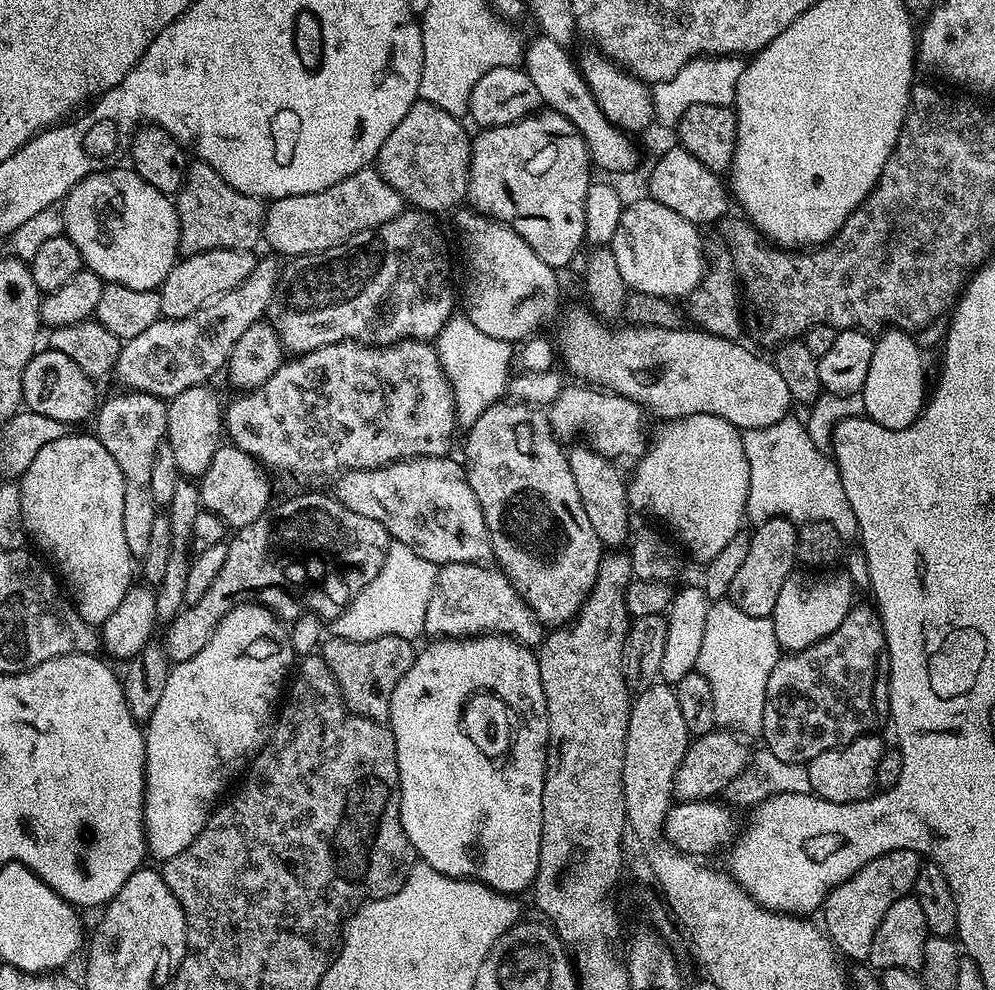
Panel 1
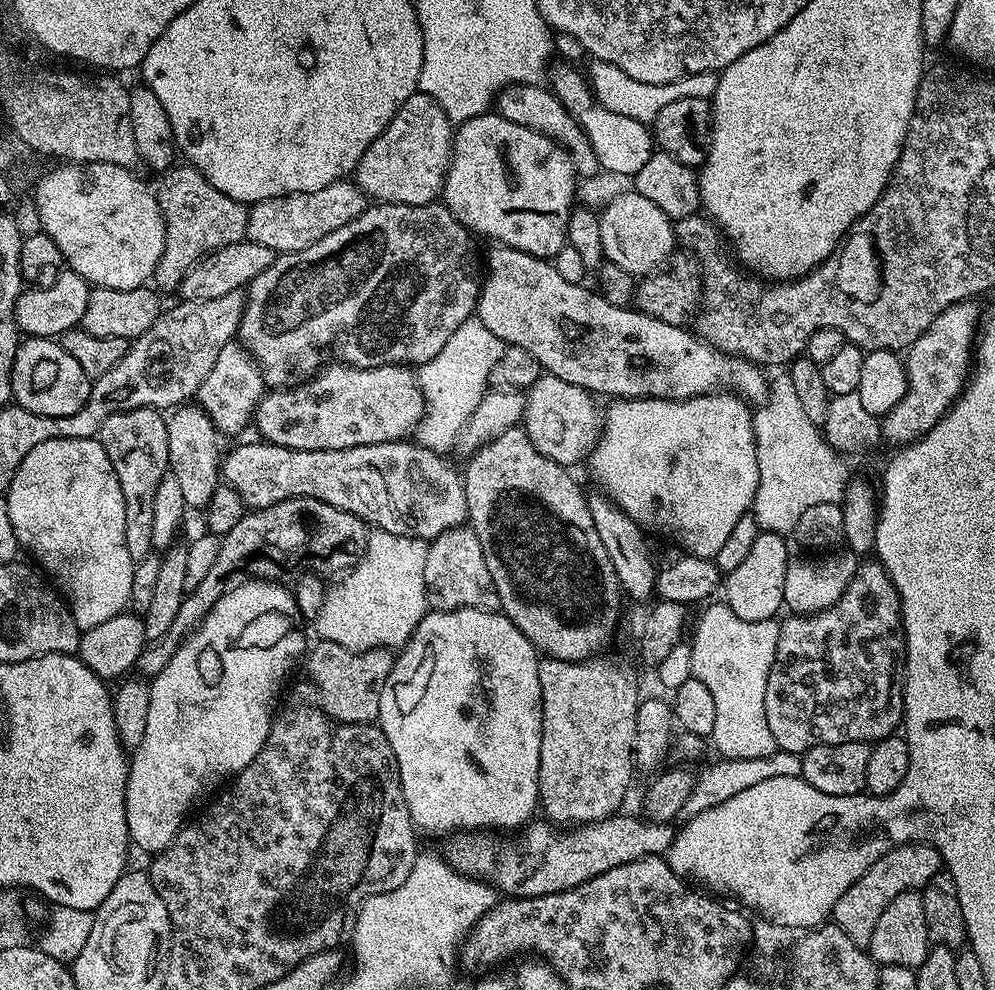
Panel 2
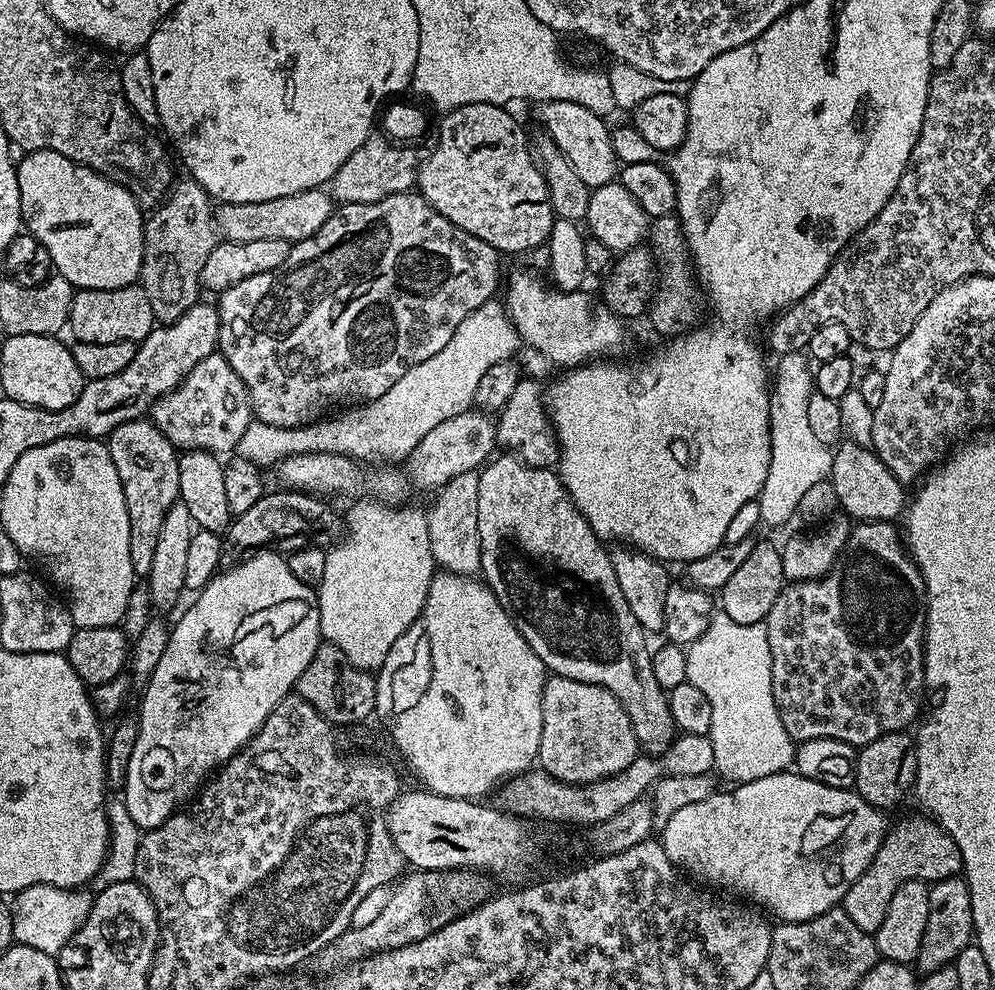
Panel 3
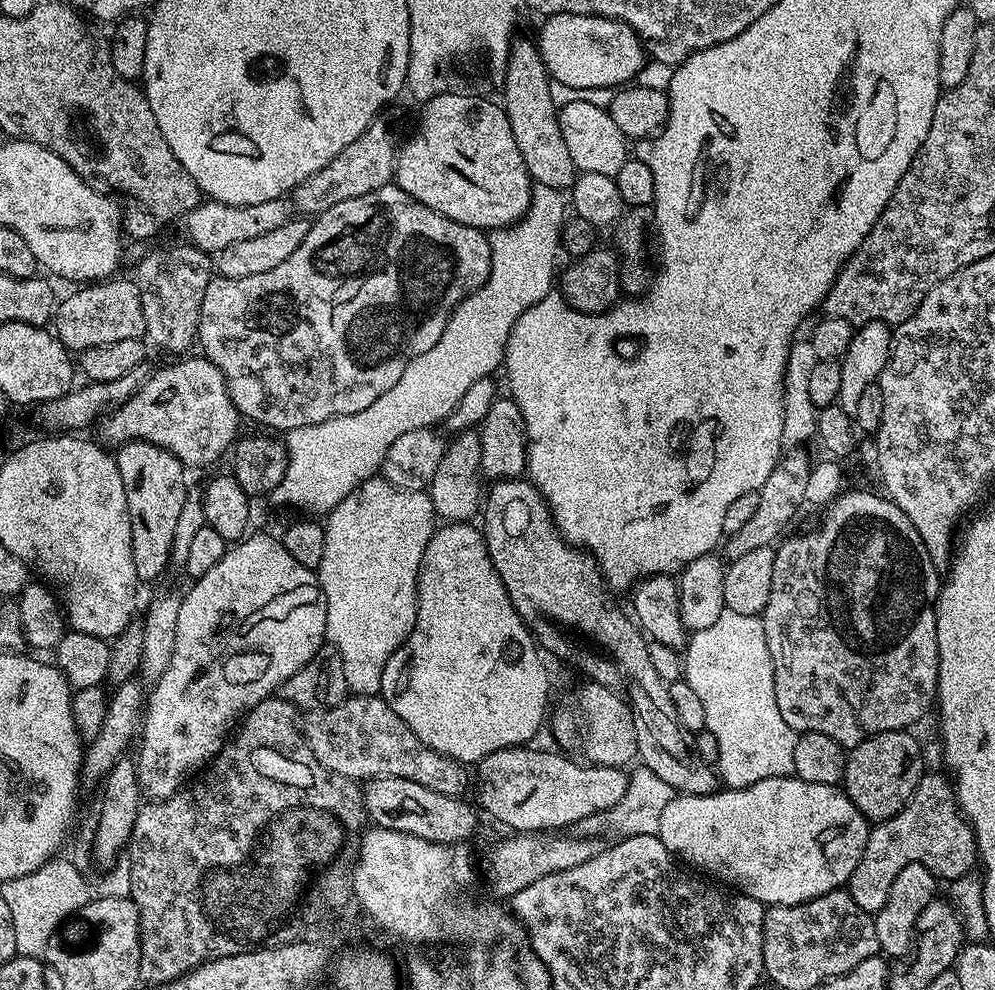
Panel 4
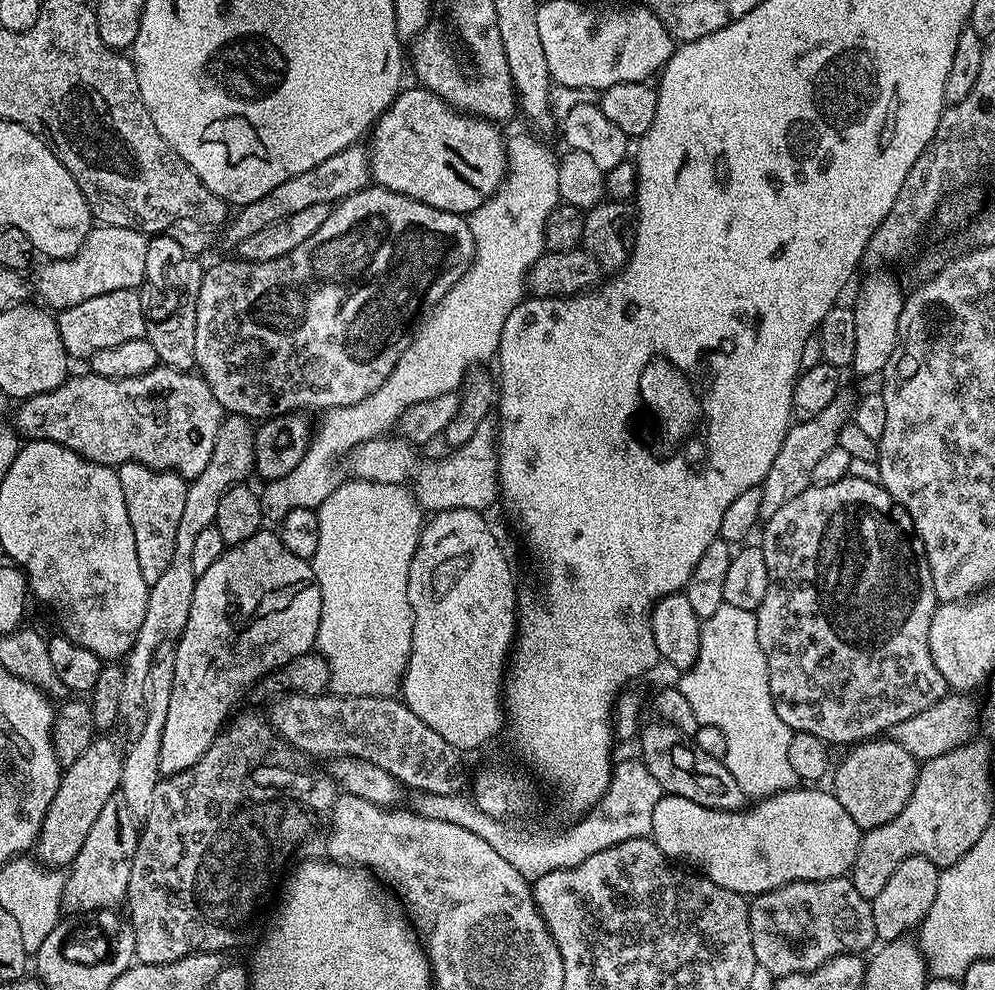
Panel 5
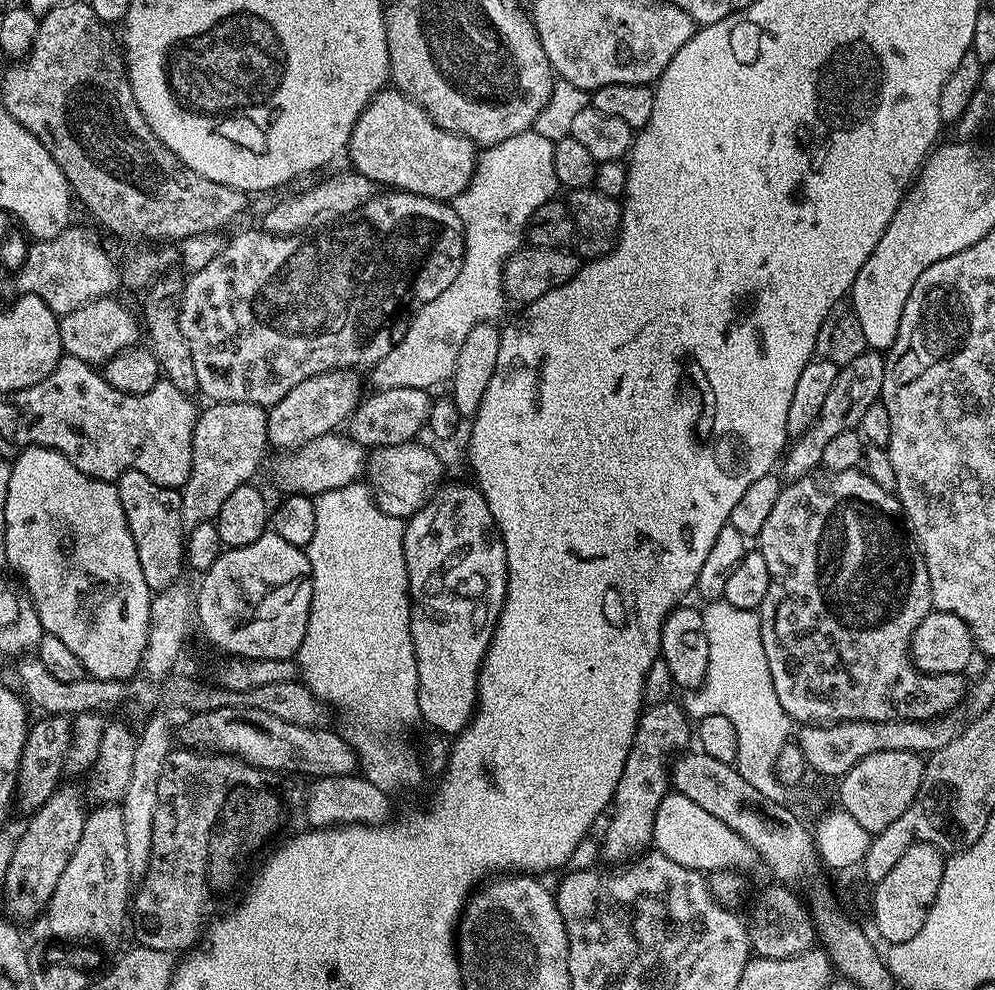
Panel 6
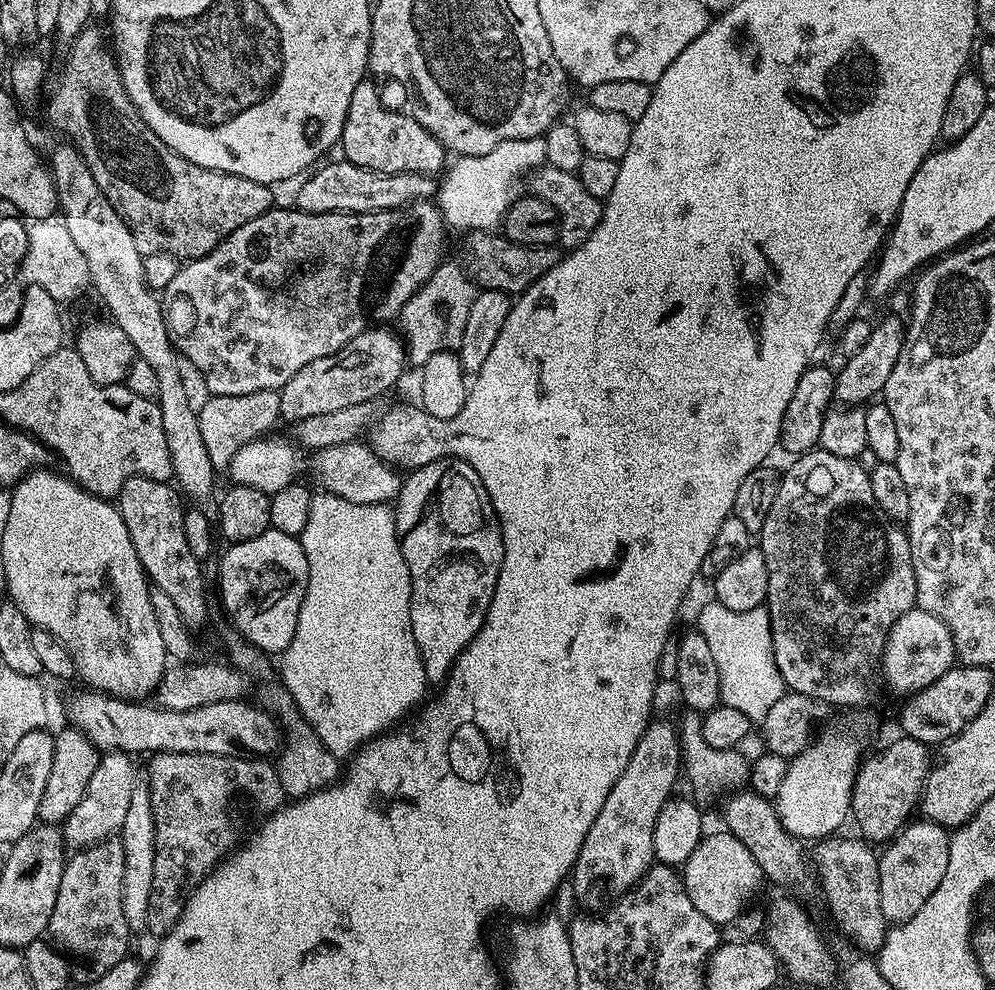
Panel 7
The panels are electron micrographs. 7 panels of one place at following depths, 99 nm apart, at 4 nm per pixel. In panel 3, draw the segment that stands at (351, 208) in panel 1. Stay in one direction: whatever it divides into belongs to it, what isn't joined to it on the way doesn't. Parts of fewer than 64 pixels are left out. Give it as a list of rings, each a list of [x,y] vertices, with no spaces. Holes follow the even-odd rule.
[[[311,188],[298,194],[286,194],[286,198],[274,198],[270,202],[217,203],[214,208],[219,235],[230,242],[259,242],[282,238],[289,242],[305,240],[316,235],[334,211],[334,201],[324,188]]]

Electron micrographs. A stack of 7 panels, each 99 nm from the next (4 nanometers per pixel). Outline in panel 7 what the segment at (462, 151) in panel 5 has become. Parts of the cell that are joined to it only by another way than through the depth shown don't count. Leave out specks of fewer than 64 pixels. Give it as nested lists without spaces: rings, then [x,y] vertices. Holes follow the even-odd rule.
[[[365,78],[362,82],[358,82],[358,86],[354,86],[354,94],[350,94],[350,108],[346,110],[346,122],[342,126],[339,147],[341,149],[344,148],[344,152],[342,152],[343,159],[349,160],[354,166],[362,166],[366,170],[374,170],[382,174],[402,174],[403,172],[427,172],[429,174],[436,174],[436,171],[438,171],[440,167],[442,167],[441,169],[445,167],[444,156],[446,157],[446,150],[438,142],[438,138],[434,138],[434,134],[430,134],[426,131],[423,126],[418,123],[415,115],[409,114],[409,116],[407,116],[404,112],[395,112],[394,109],[387,108],[387,106],[380,101],[379,90],[371,84],[371,79],[368,78]]]

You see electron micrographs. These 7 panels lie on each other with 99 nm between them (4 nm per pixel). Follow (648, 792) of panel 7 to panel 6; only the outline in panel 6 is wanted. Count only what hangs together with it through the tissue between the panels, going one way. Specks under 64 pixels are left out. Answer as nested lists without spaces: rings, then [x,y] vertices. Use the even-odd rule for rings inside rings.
[[[675,699],[649,704],[641,711],[634,742],[628,751],[622,778],[618,778],[614,803],[607,817],[608,829],[604,832],[604,841],[601,839],[598,844],[599,855],[603,859],[605,856],[609,865],[623,865],[653,847],[654,818],[662,798],[670,791],[670,758],[683,753],[693,740],[690,717]]]

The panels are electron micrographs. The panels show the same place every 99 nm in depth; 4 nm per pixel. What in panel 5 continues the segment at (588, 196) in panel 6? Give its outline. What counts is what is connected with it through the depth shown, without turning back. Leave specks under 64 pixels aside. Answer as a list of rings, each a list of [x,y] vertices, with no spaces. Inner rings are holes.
[[[605,198],[599,204],[584,212],[582,247],[566,250],[565,252],[545,250],[538,258],[538,262],[534,262],[534,266],[528,271],[527,291],[536,298],[578,296],[580,293],[589,291],[601,283],[600,264],[608,271],[608,274],[619,272],[630,258],[632,246],[635,243],[635,207],[631,203],[622,200]]]

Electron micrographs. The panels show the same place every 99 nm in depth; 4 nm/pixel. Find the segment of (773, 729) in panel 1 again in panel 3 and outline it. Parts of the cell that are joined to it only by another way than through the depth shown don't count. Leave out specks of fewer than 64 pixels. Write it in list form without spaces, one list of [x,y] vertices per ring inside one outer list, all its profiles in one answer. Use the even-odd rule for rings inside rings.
[[[886,521],[860,522],[853,527],[848,538],[848,546],[842,553],[842,559],[836,567],[819,580],[798,580],[785,583],[778,594],[778,602],[770,606],[766,621],[772,655],[772,689],[782,726],[786,726],[793,741],[799,742],[810,738],[834,738],[853,746],[863,746],[882,738],[891,732],[903,732],[912,719],[915,721],[922,712],[924,694],[924,614],[926,611],[926,589],[924,579],[908,554],[905,541],[896,533],[897,525]]]

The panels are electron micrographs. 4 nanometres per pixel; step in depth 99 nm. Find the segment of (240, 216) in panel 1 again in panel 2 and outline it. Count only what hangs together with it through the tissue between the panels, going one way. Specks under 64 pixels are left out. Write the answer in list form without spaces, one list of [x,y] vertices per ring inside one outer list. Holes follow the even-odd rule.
[[[187,162],[169,168],[159,180],[160,185],[155,185],[154,191],[166,226],[166,242],[162,256],[158,258],[154,284],[161,293],[175,293],[184,275],[196,265],[200,257],[223,244],[236,244],[245,239],[249,205],[240,204],[234,198],[222,194],[222,190],[214,190],[204,175]]]

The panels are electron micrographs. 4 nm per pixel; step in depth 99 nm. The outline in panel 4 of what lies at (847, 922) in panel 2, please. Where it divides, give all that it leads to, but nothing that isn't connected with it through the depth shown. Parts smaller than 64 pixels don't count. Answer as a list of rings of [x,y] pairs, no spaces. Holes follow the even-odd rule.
[[[931,772],[921,776],[914,794],[908,799],[906,806],[902,806],[898,814],[894,814],[889,820],[879,821],[868,833],[866,850],[862,850],[862,858],[858,858],[858,866],[854,866],[854,874],[850,874],[846,885],[850,897],[854,898],[858,906],[868,913],[874,914],[882,910],[886,902],[886,894],[890,894],[890,886],[898,870],[902,870],[902,866],[911,864],[926,866],[926,870],[930,870],[940,882],[960,880],[973,871],[972,867],[977,867],[976,835],[968,825],[968,819],[960,811],[960,805],[956,802],[956,789],[953,781],[947,775],[944,777]]]

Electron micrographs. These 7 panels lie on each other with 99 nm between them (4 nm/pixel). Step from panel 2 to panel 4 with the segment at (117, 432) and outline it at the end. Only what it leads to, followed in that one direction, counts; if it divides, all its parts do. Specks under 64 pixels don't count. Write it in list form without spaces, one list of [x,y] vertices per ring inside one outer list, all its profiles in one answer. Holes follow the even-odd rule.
[[[130,440],[127,444],[115,449],[118,474],[122,474],[122,486],[126,490],[126,506],[130,514],[130,538],[132,539],[132,557],[137,581],[156,580],[170,567],[172,560],[172,543],[174,530],[177,529],[178,517],[182,506],[189,498],[190,489],[184,481],[185,465],[180,463],[174,454],[162,450],[162,446],[154,446],[149,440]]]

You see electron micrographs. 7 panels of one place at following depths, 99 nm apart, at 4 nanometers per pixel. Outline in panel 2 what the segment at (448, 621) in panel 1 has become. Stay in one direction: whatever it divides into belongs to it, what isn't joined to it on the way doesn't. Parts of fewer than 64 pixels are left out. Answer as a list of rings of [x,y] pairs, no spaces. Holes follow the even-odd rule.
[[[471,526],[446,530],[428,544],[424,591],[428,593],[427,607],[438,612],[455,608],[492,610],[497,607],[490,570],[486,570],[486,554],[482,554],[482,542],[478,542],[478,534]]]

